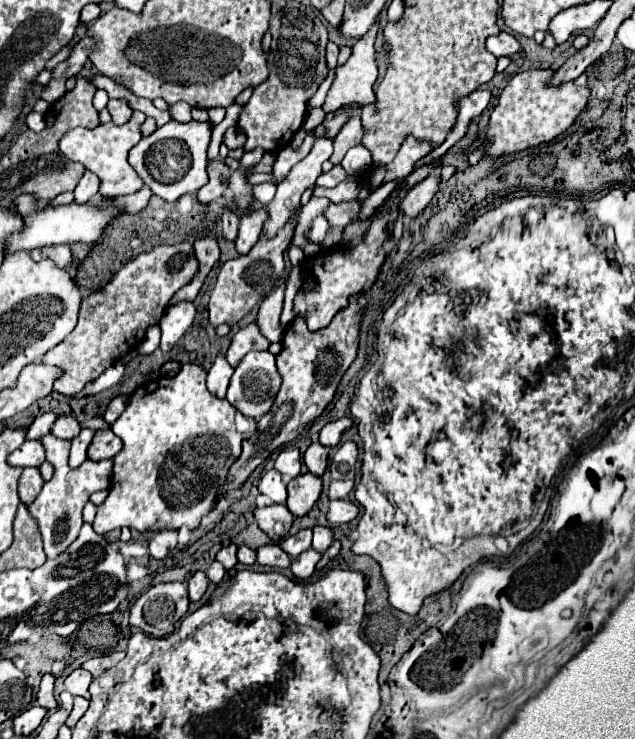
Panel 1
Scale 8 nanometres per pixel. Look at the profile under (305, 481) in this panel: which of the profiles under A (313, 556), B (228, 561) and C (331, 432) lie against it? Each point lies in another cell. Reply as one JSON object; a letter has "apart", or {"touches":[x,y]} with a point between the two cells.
{"A":"apart","B":"apart","C":"apart"}

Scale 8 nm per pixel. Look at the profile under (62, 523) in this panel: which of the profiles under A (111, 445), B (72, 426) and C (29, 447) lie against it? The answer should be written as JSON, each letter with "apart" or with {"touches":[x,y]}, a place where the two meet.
{"A":{"touches":[100,460]},"B":{"touches":[60,438]},"C":{"touches":[45,449]}}

